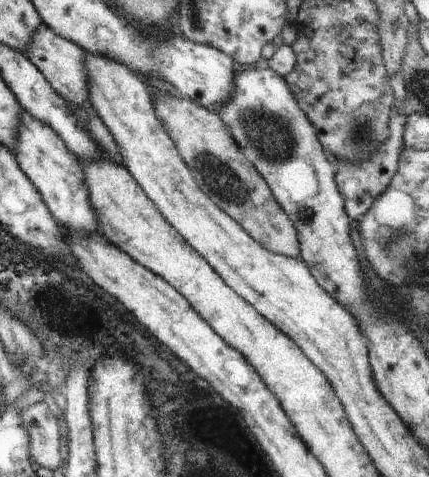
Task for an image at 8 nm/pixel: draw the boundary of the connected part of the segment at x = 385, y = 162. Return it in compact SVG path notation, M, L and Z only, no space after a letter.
M392 108L388 124L390 133L377 153L373 153L371 157L363 159L360 163L345 163L341 160L337 160L335 163L336 175L334 179L341 196L344 198L344 209L350 219L365 215L372 208L375 197L385 190L397 172L398 160L404 149L403 133L406 116L409 113L407 108L405 110Z

